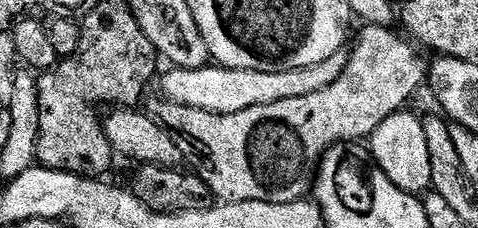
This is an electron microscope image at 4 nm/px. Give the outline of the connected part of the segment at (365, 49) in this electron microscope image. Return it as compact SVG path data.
M374 26L362 27L361 37L357 40L357 45L351 48L349 52L349 61L343 70L343 74L331 86L327 86L323 90L319 90L315 94L303 94L303 98L287 98L283 102L271 102L267 106L251 106L247 110L239 110L233 114L217 114L208 112L207 110L195 110L191 106L183 106L176 104L164 98L156 98L157 100L146 99L143 104L144 111L154 120L159 122L159 126L163 126L163 130L167 130L167 134L171 134L177 140L177 149L181 151L182 157L198 160L203 167L209 172L202 171L200 178L206 186L209 187L210 193L218 201L221 202L271 202L272 204L289 204L293 200L300 200L306 195L307 185L311 180L311 169L324 156L327 149L333 147L334 144L342 142L361 142L372 137L373 131L377 129L388 116L394 116L396 112L402 111L406 107L405 104L417 92L420 84L424 85L427 80L427 64L417 57L417 52L404 40L401 36L393 33L392 27L376 28Z

